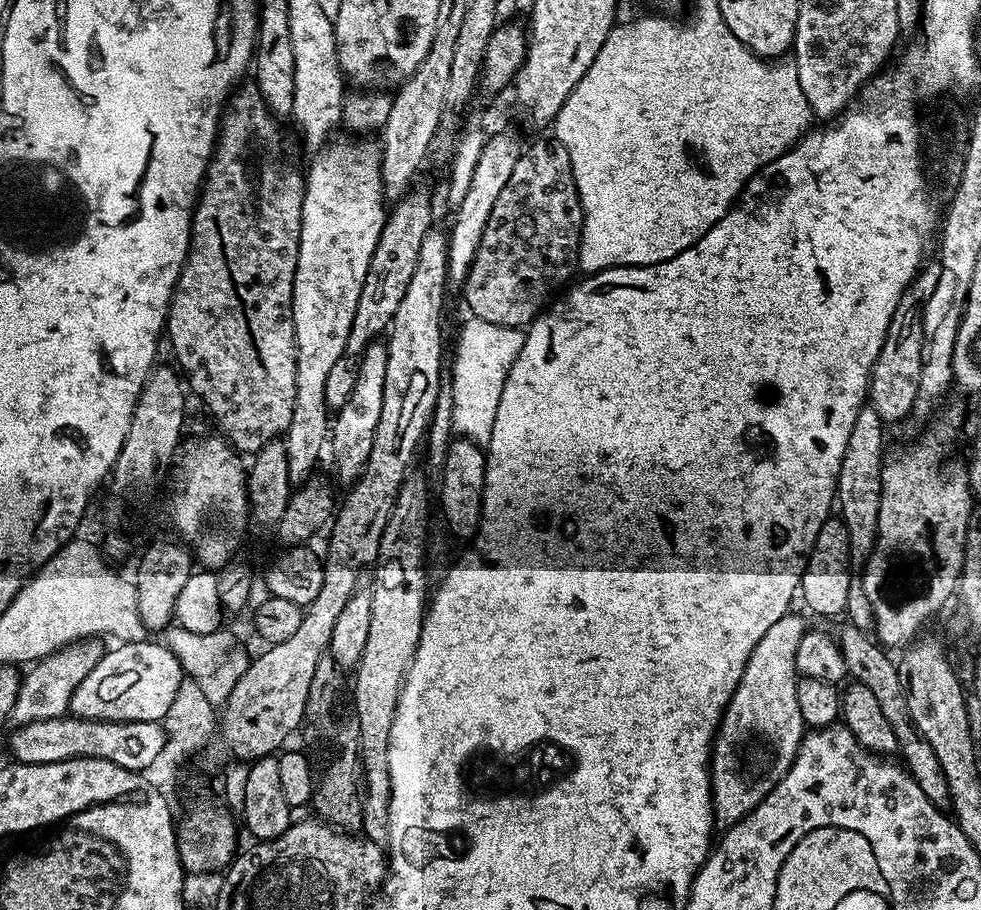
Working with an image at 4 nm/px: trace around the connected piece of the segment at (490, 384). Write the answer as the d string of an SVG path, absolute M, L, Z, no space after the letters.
M468 318L468 321L461 326L460 337L456 340L456 357L452 360L452 379L450 379L454 396L452 429L455 435L481 446L488 444L490 434L494 430L494 417L498 414L498 398L502 398L502 386L510 374L510 366L514 366L522 350L523 341L524 332L519 328L494 326L490 322L482 322L475 318Z

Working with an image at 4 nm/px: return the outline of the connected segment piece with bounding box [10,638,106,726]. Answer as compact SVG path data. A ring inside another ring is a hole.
M96 638L77 640L33 663L23 673L20 681L18 698L14 702L10 715L11 723L14 722L13 725L19 726L35 720L54 719L65 715L74 690L80 685L82 678L86 678L86 674L90 674L94 666L103 658L106 648L101 644L103 643Z

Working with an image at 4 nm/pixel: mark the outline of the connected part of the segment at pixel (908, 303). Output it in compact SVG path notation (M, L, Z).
M928 262L916 273L912 284L902 294L898 306L894 310L894 318L890 318L890 326L886 330L886 338L882 342L882 350L876 363L872 365L870 377L870 404L878 412L884 422L900 420L911 413L914 398L918 394L918 374L922 374L922 322L926 302L930 302L930 294L938 286L940 265Z

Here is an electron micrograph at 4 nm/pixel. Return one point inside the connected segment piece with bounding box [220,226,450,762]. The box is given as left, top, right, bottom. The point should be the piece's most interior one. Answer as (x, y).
(267, 704)

